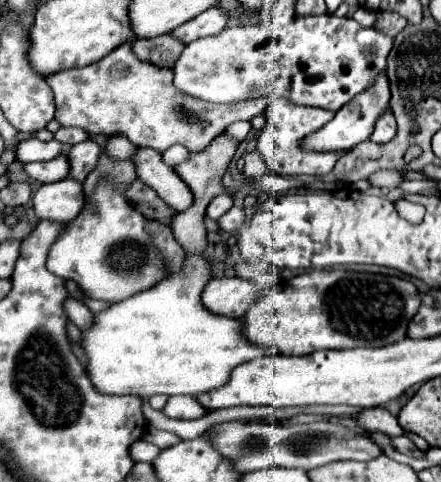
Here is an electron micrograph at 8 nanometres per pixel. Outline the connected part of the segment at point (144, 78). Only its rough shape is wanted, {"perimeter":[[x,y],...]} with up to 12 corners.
{"perimeter":[[121,44],[45,78],[55,120],[199,152],[275,98],[215,104]]}

